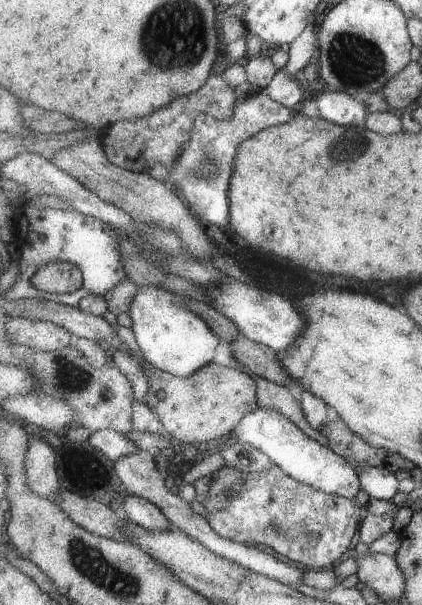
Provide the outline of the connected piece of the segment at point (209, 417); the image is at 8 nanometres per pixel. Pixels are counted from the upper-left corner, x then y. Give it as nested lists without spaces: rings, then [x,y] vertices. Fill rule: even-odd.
[[[128,352],[132,358],[139,358],[141,370],[147,376],[147,403],[157,412],[168,436],[181,448],[190,448],[232,434],[235,425],[257,407],[257,383],[239,367],[209,362],[188,378],[177,377],[148,363],[149,369],[141,363],[143,357]]]

